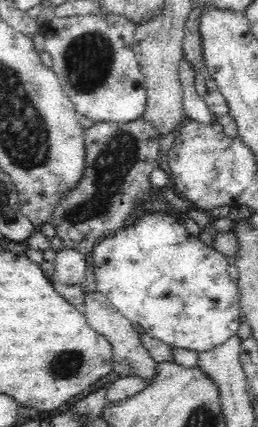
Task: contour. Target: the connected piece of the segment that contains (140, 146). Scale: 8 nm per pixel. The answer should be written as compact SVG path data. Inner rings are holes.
M142 117L127 123L95 122L91 127L84 129L85 175L81 182L65 195L65 199L61 201L61 205L48 221L55 228L56 236L63 240L66 249L79 251L91 263L93 248L99 242L106 241L115 231L125 227L128 216L132 212L139 212L135 205L150 198L151 201L158 198L153 184L149 181L149 175L154 168L159 168L159 162L157 162L161 151L159 139L161 139L159 131Z

